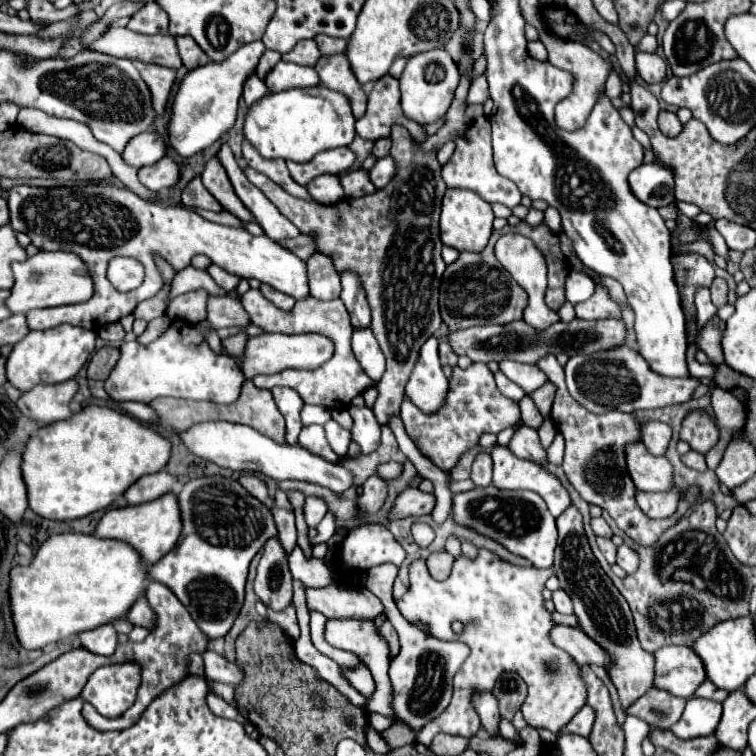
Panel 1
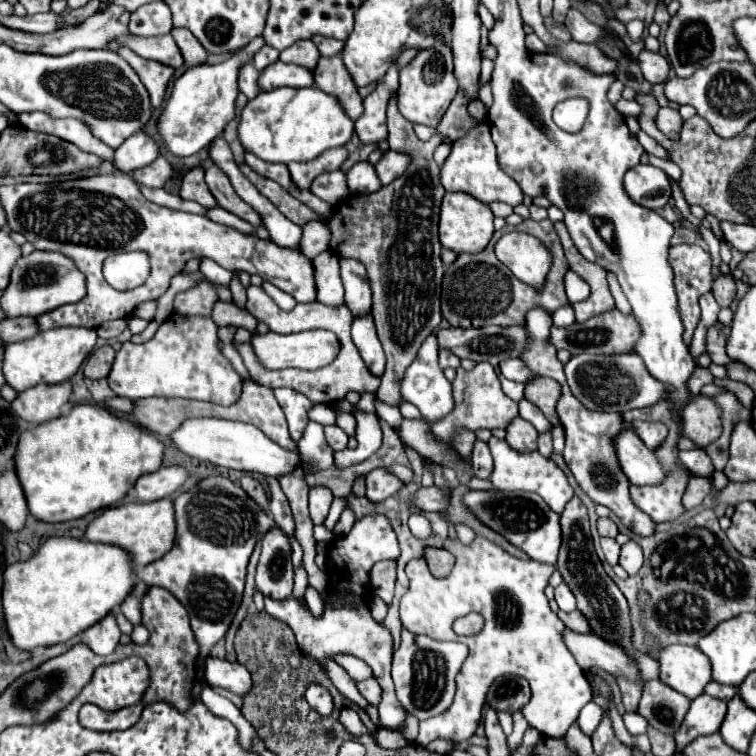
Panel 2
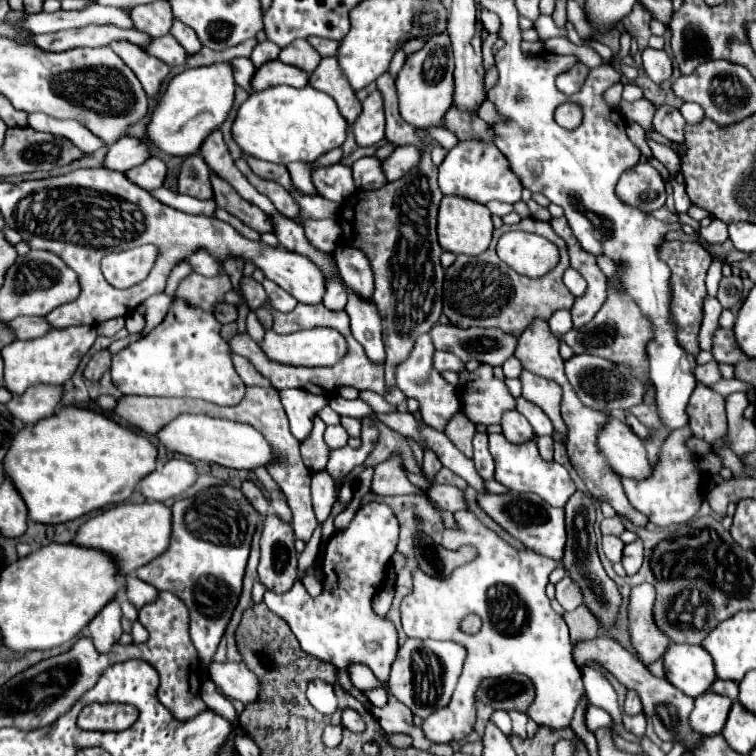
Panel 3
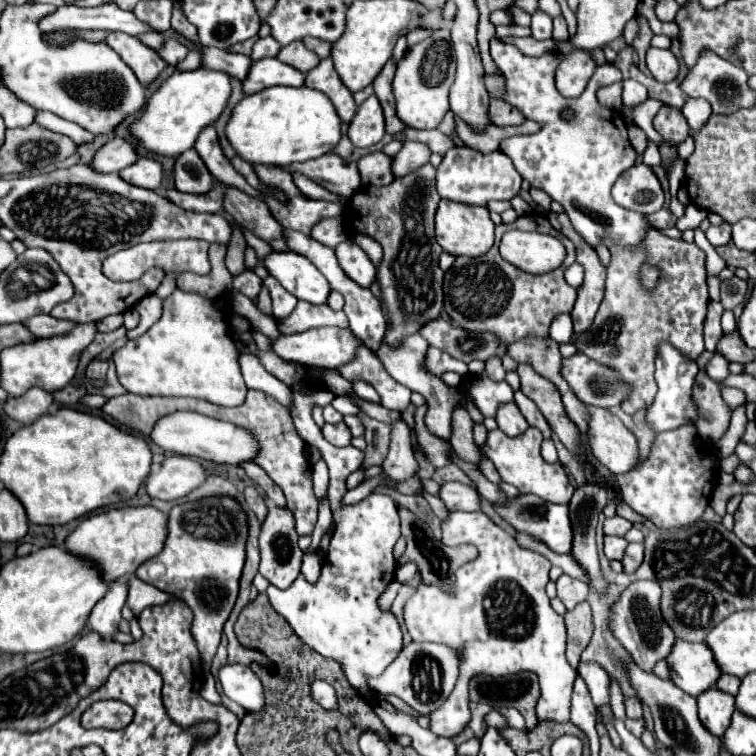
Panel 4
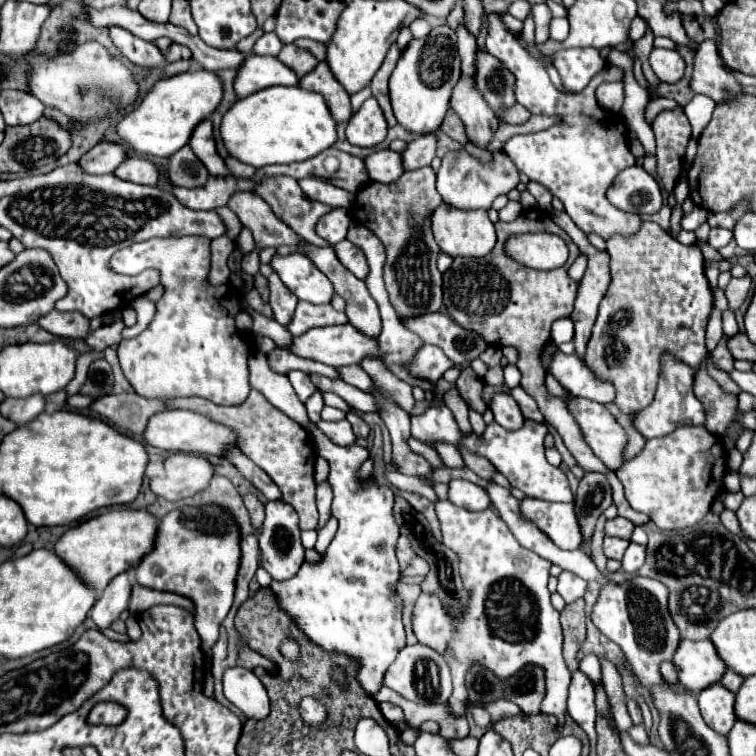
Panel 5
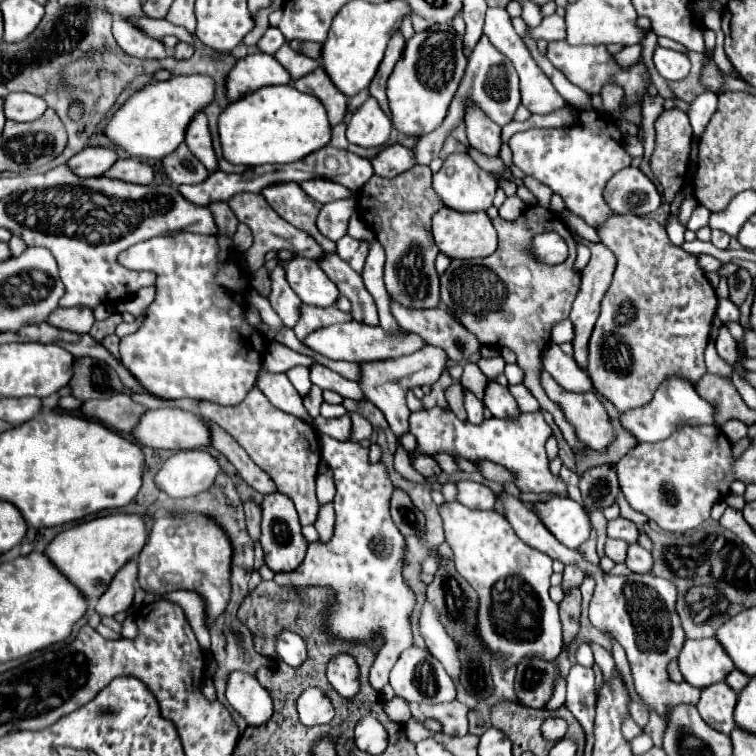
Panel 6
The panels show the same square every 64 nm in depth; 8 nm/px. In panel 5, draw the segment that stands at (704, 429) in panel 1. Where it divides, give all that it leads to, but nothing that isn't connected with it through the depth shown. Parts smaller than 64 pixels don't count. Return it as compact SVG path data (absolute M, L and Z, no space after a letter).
M702 368L694 378L694 394L706 408L704 426L716 436L722 436L726 426L740 416L738 396L726 394L720 384L712 376L708 376L706 368Z

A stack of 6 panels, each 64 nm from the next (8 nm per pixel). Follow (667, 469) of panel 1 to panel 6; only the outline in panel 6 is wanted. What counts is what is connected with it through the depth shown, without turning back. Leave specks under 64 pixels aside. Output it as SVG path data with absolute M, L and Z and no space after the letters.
M543 369L540 376L541 385L548 398L552 398L566 420L574 426L576 436L594 450L604 450L612 438L614 430L608 422L608 414L604 404L596 398L594 392L576 394L560 387L550 374Z

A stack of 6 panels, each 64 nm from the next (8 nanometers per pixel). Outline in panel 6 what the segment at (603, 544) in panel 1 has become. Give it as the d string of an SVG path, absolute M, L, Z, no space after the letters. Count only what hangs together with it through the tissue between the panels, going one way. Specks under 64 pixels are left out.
M608 538L606 540L606 556L612 558L614 562L624 562L626 560L626 550L628 550L628 544L622 542L622 540L612 540Z

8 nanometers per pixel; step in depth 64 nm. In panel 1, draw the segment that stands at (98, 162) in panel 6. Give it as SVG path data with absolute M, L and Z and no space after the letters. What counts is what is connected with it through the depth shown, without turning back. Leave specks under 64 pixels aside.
M142 132L126 144L122 160L132 168L142 168L158 162L164 156L164 152L166 144L156 132Z

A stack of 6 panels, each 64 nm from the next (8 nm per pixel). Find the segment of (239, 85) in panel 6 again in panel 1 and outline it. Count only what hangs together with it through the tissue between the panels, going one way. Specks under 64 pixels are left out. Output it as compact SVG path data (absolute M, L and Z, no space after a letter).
M282 60L268 72L264 82L270 88L270 92L282 92L290 88L306 88L306 86L320 84L314 68L296 66L296 64L288 64Z

